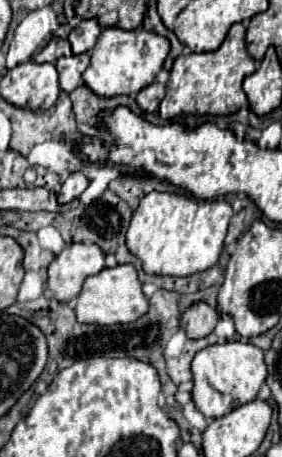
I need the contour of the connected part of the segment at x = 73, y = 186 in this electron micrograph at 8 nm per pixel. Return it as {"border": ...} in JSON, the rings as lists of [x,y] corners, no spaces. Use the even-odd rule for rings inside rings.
{"border":[[[80,171],[70,173],[68,179],[62,183],[62,189],[58,193],[58,203],[62,205],[62,203],[68,203],[72,199],[78,199],[80,193],[88,187],[88,183],[90,181],[88,181],[88,177],[84,173],[80,173]]]}

